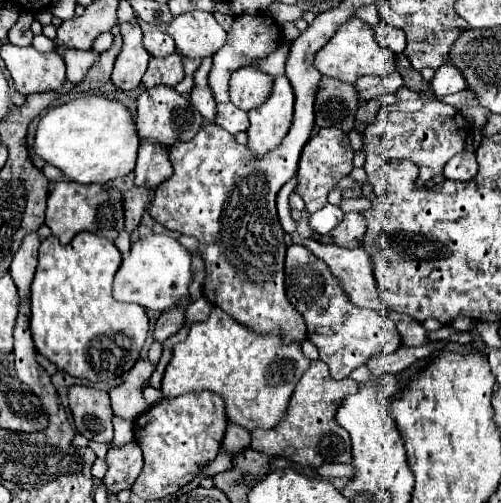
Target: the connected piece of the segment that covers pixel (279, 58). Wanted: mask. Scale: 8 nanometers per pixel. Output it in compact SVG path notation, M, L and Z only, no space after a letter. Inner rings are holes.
M281 45L275 55L259 61L259 63L253 63L253 67L260 69L263 73L269 73L269 75L281 75L283 73L283 67L285 67L285 59L287 59L287 53L289 53L289 47L287 45Z

